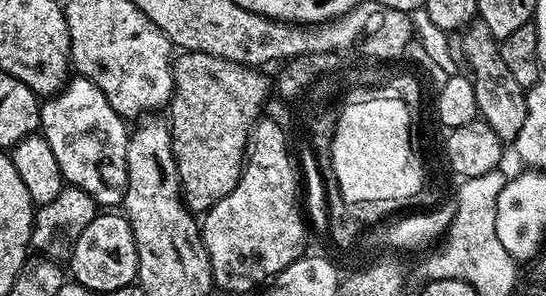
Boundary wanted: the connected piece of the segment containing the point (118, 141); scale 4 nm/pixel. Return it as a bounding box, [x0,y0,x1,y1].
[39,77,130,208]

